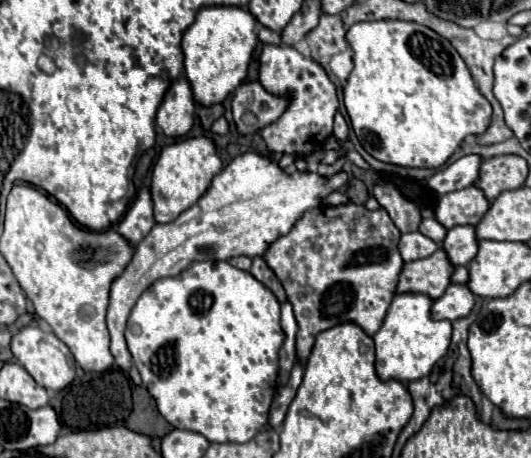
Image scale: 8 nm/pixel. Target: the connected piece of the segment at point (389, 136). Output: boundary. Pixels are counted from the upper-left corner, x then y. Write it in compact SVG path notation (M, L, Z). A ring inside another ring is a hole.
M363 21L349 29L347 41L353 49L355 67L343 87L343 103L359 143L375 159L399 167L439 169L467 135L481 135L489 129L493 115L489 101L475 87L453 45L429 27L409 21Z

